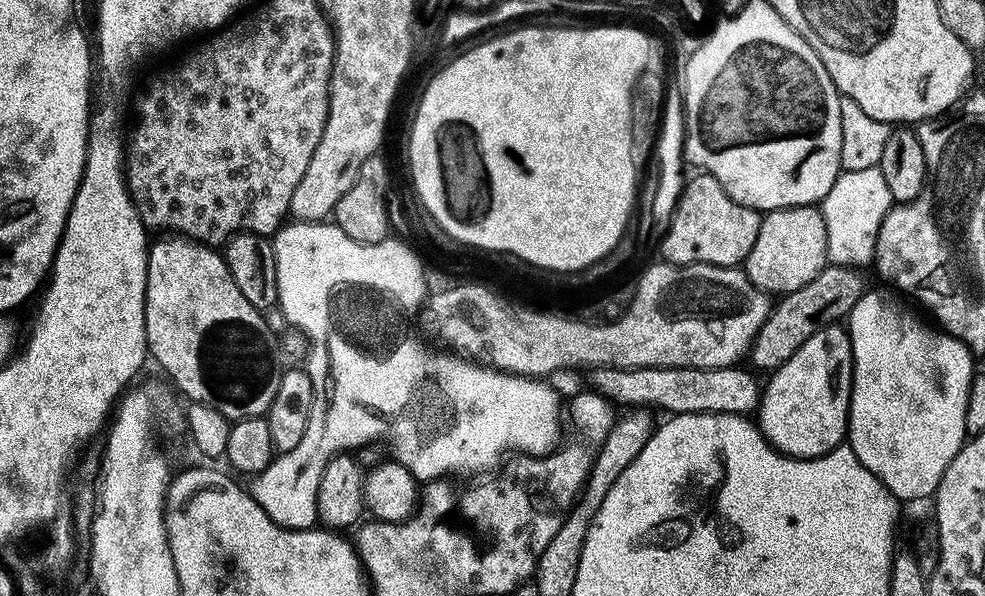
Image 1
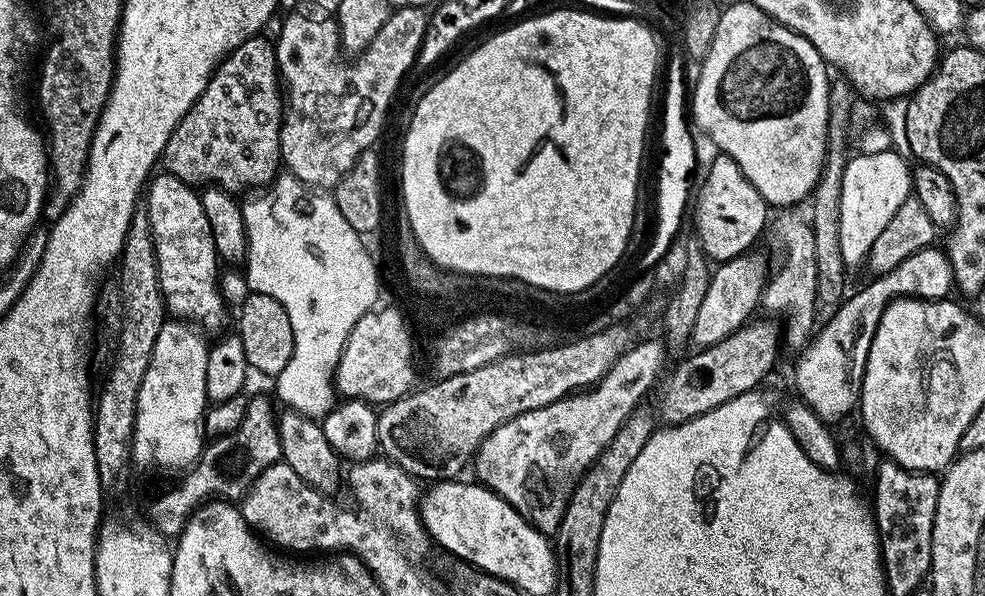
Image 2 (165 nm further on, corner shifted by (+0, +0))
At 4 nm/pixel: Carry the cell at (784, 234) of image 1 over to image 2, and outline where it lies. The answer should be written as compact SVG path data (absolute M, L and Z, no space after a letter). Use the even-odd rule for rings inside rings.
M753 254L735 256L715 265L709 278L709 289L698 308L698 318L694 321L691 343L697 349L709 348L711 344L722 342L731 332L736 332L743 324L749 323L751 314L761 303L764 286L770 275L763 262Z

